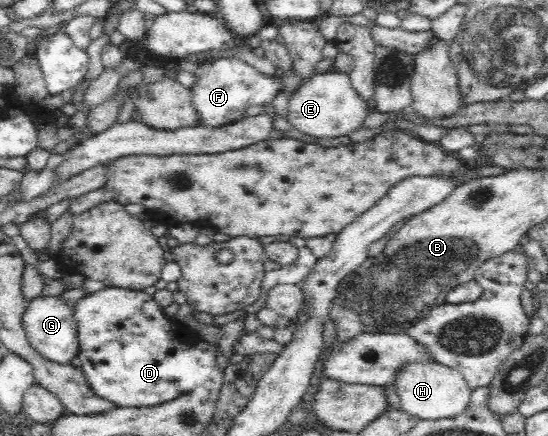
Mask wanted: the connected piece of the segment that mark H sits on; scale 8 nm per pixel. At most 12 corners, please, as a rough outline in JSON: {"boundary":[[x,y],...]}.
{"boundary":[[436,360],[406,361],[394,387],[419,420],[453,418],[473,393]]}

